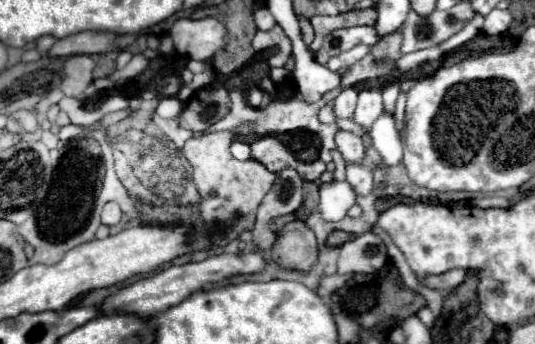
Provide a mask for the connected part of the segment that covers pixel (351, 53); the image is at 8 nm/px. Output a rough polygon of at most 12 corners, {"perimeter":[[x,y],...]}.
{"perimeter":[[359,44],[333,56],[327,68],[337,72],[349,68],[369,54],[369,46]]}

